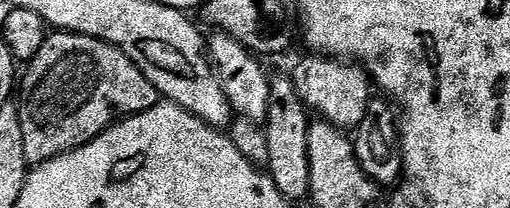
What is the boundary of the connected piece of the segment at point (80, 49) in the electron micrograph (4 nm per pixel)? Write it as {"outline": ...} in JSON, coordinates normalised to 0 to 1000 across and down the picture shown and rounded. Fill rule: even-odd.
{"outline":[[[137,154],[102,159],[51,337],[53,361],[41,375],[33,486],[41,558],[41,659],[49,673],[49,769],[61,808],[175,692],[227,587],[310,510],[316,486],[308,423],[292,404],[269,308],[245,269],[245,250],[182,173]]]}

